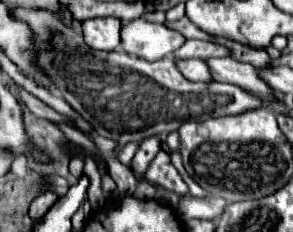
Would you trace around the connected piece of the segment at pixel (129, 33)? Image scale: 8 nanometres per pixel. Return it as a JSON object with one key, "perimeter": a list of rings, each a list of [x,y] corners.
{"perimeter":[[[145,19],[121,21],[121,45],[119,51],[141,57],[145,61],[155,61],[171,55],[179,45],[183,45],[181,33],[167,29],[161,23],[149,23]]]}

